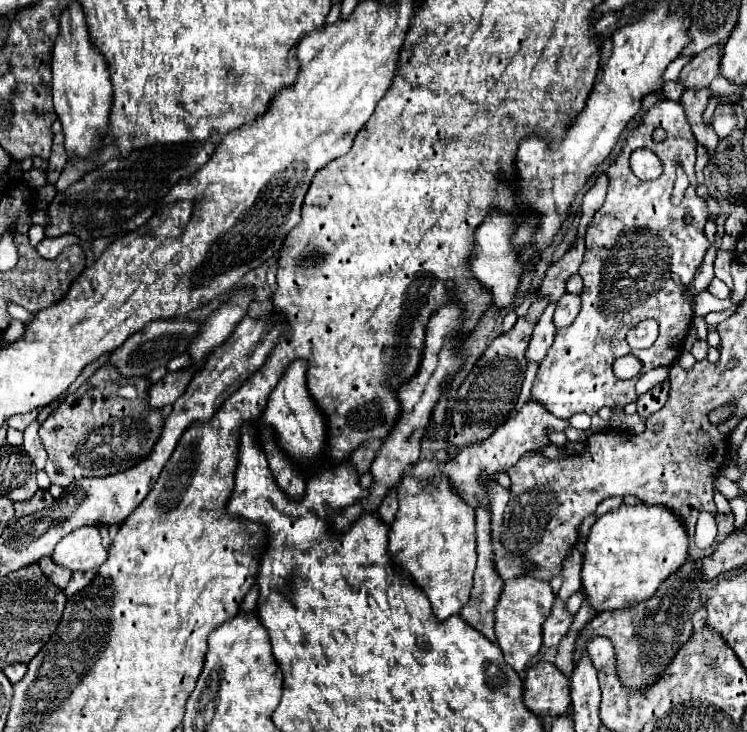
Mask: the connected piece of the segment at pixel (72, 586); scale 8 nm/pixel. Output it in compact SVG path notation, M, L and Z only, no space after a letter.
M73 572L71 580L69 580L67 588L65 588L65 594L67 594L67 596L77 594L79 590L83 590L83 588L93 580L93 576L95 576L95 572Z

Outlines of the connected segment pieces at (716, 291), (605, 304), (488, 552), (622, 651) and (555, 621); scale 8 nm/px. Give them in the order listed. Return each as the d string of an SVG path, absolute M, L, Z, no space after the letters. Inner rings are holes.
M713 278L713 282L709 284L709 290L711 290L711 294L713 294L715 298L727 298L727 296L729 296L727 284L725 284L723 280L719 280L719 278Z
M663 100L663 102L665 104L651 106L643 114L641 124L629 130L625 144L621 146L615 162L611 162L611 166L607 170L609 190L607 190L605 204L595 212L591 224L587 226L587 234L585 234L585 258L579 268L579 274L585 282L583 292L581 292L581 300L583 300L581 312L569 328L559 330L555 334L555 342L549 348L547 358L539 364L539 372L535 376L533 390L531 390L531 398L541 402L557 418L571 418L577 412L585 412L585 414L593 416L603 406L613 408L619 404L625 406L629 402L635 402L637 400L637 394L635 394L637 378L657 366L673 364L675 358L683 350L683 342L685 342L689 324L693 320L693 302L683 298L683 290L695 278L695 272L701 266L705 252L709 248L709 242L703 234L703 226L709 220L709 212L707 212L707 206L701 202L701 198L697 198L697 194L695 194L695 186L697 186L695 148L697 148L697 142L693 138L691 126L687 124L681 104L667 102L667 100ZM657 128L663 128L667 132L665 140L661 140L661 142L653 140L653 132ZM635 148L649 148L657 154L657 158L663 164L663 174L657 180L639 180L631 172L629 154ZM677 168L683 168L685 174L691 176L689 178L691 186L687 188L681 204L673 204L673 184L675 184ZM685 212L693 214L693 224L689 224L689 226L683 222ZM645 318L653 318L659 322L659 338L655 340L655 344L649 350L633 350L625 342L625 334L639 320L645 320ZM627 354L637 356L643 366L641 366L639 376L635 376L631 380L619 380L613 374L613 362L617 360L617 356L627 356Z
M477 506L475 510L475 520L477 520L477 570L475 570L475 582L473 582L473 590L471 590L471 598L467 602L467 606L461 610L461 618L465 618L465 622L469 622L475 630L479 630L487 640L497 642L495 638L495 606L501 598L501 590L503 590L503 580L497 574L497 568L493 566L493 544L491 544L491 510L485 506Z
M689 558L673 576L669 576L659 586L653 598L625 610L599 612L577 636L573 662L577 664L581 660L587 642L603 636L613 642L619 682L629 690L645 690L645 686L653 686L653 682L657 682L657 678L661 678L665 672L665 666L669 666L669 662L675 658L677 650L681 650L681 646L685 646L685 642L691 638L691 616L701 608L701 594L697 586L699 582L701 574L693 570L693 560Z
M555 598L553 610L543 624L543 644L557 646L561 638L567 634L567 630L571 628L571 624L573 624L573 614L565 610L565 602L561 598Z

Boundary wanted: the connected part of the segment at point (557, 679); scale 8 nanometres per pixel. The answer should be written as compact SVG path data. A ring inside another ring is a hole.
M537 662L525 674L523 702L535 716L561 716L571 704L569 682L555 664Z

